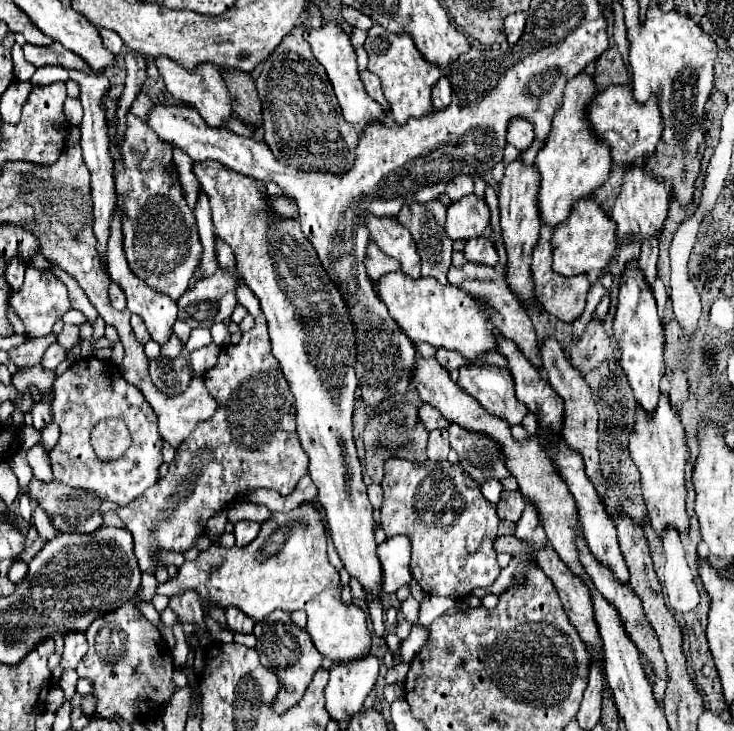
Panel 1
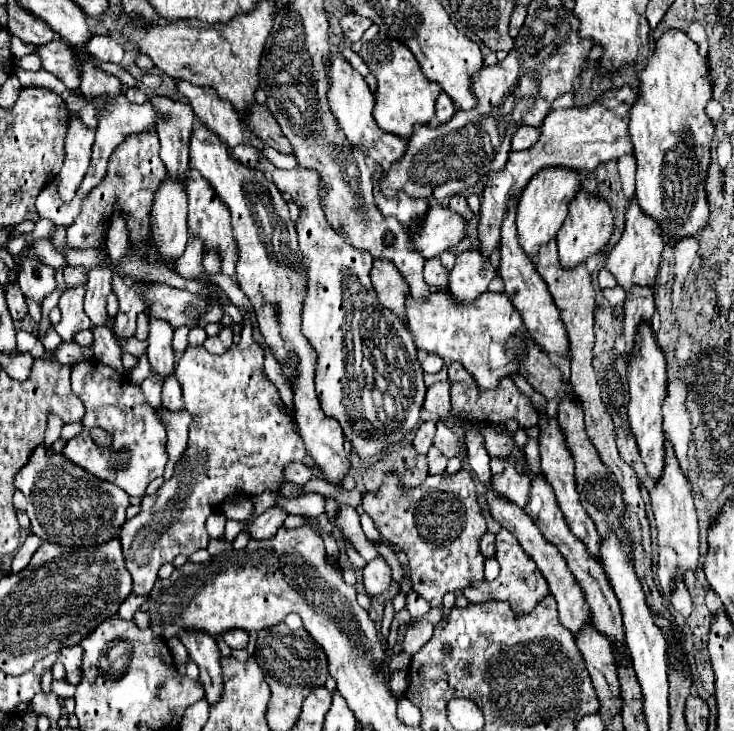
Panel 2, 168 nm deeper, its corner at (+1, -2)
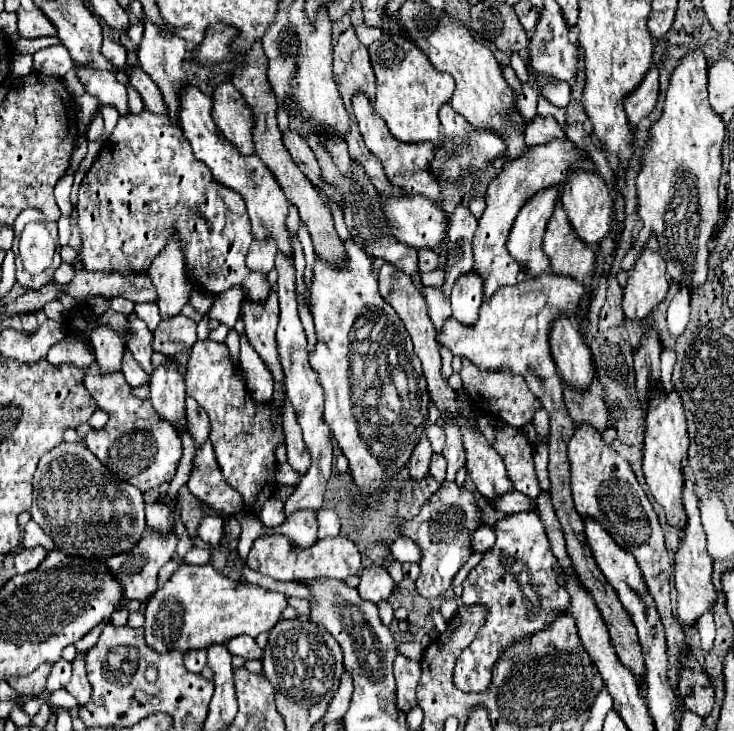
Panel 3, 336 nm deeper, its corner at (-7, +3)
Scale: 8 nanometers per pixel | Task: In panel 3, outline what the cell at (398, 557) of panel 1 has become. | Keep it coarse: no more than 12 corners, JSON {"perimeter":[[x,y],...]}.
{"perimeter":[[382,566],[360,574],[358,594],[378,604],[388,600],[394,580]]}

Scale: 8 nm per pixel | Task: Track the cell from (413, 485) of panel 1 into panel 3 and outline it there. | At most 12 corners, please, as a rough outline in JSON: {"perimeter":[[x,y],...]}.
{"perimeter":[[442,482],[402,536],[422,548],[416,592],[438,598],[482,524],[474,496]]}

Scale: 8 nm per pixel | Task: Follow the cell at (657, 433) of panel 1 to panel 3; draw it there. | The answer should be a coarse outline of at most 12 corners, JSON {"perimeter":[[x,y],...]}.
{"perimeter":[[686,476],[688,526],[676,552],[678,618],[696,620],[716,604],[712,560],[694,484]]}

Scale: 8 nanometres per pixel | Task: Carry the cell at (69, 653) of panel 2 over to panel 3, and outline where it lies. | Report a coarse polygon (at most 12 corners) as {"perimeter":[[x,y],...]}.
{"perimeter":[[84,656],[72,662],[66,690],[84,706],[92,694]]}

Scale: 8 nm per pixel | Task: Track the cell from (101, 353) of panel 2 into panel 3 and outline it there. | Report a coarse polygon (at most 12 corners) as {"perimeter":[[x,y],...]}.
{"perimeter":[[124,354],[122,374],[130,386],[144,386],[150,376],[132,354]]}

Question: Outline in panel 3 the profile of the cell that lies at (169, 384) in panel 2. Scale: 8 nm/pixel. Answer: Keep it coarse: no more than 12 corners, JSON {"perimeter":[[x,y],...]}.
{"perimeter":[[186,398],[188,434],[196,450],[208,440],[208,414]]}

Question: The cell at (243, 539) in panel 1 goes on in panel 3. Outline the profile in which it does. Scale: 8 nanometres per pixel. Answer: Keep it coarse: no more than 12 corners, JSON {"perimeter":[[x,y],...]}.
{"perimeter":[[276,254],[276,332],[286,396],[312,464],[286,514],[322,508],[332,474],[324,390],[310,368],[298,318],[296,268]]}

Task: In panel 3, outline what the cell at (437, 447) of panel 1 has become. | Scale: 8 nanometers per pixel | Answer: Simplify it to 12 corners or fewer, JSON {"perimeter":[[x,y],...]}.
{"perimeter":[[442,454],[430,460],[432,478],[444,482],[446,460]]}

